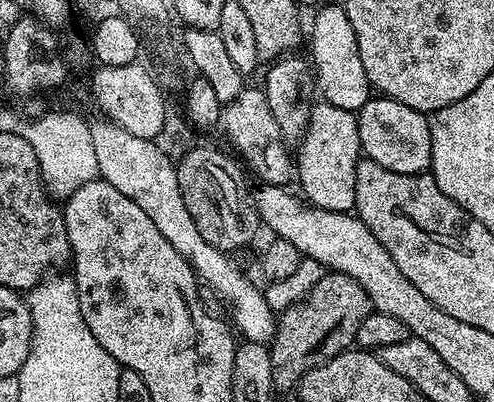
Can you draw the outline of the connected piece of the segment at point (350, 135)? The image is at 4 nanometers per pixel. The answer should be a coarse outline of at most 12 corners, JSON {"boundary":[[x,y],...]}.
{"boundary":[[313,104],[294,153],[307,204],[356,207],[357,114]]}

